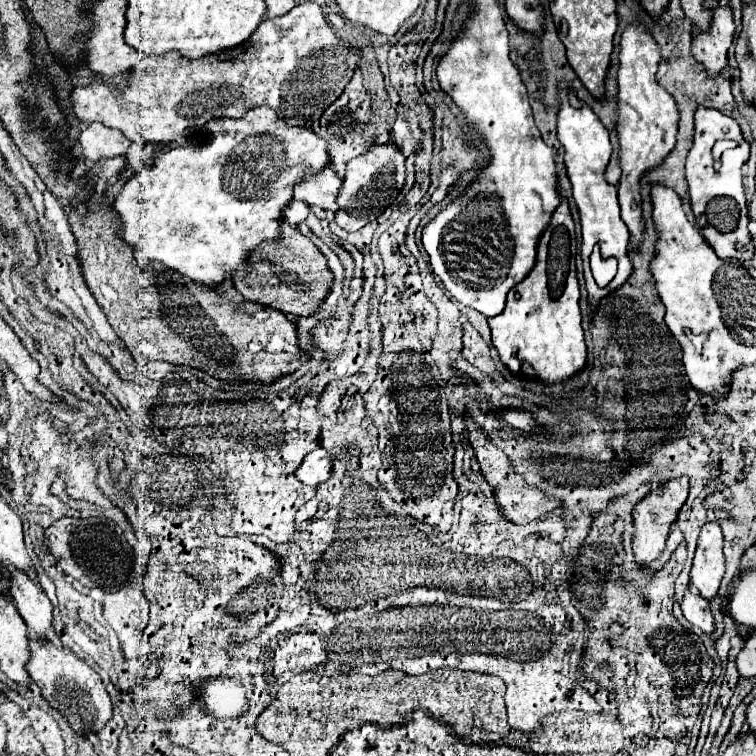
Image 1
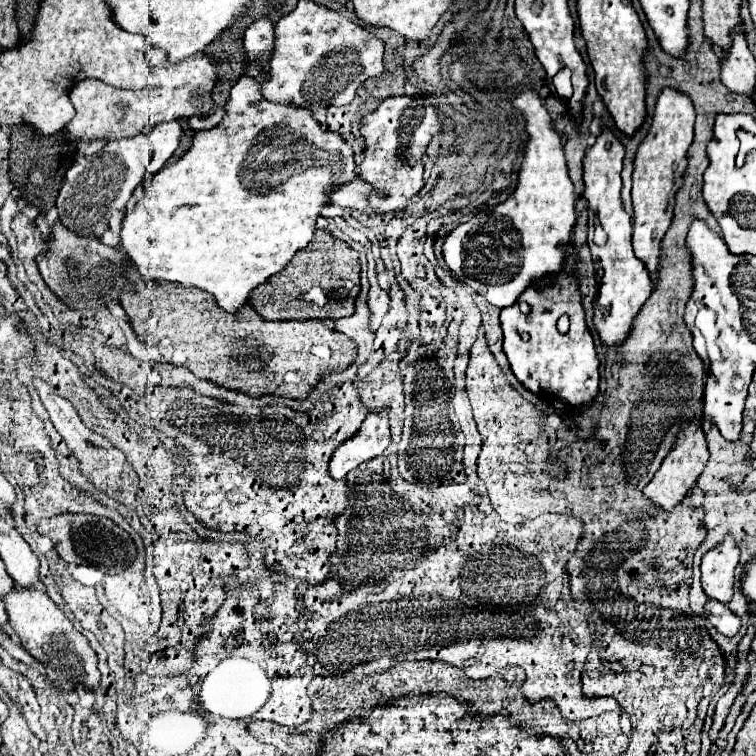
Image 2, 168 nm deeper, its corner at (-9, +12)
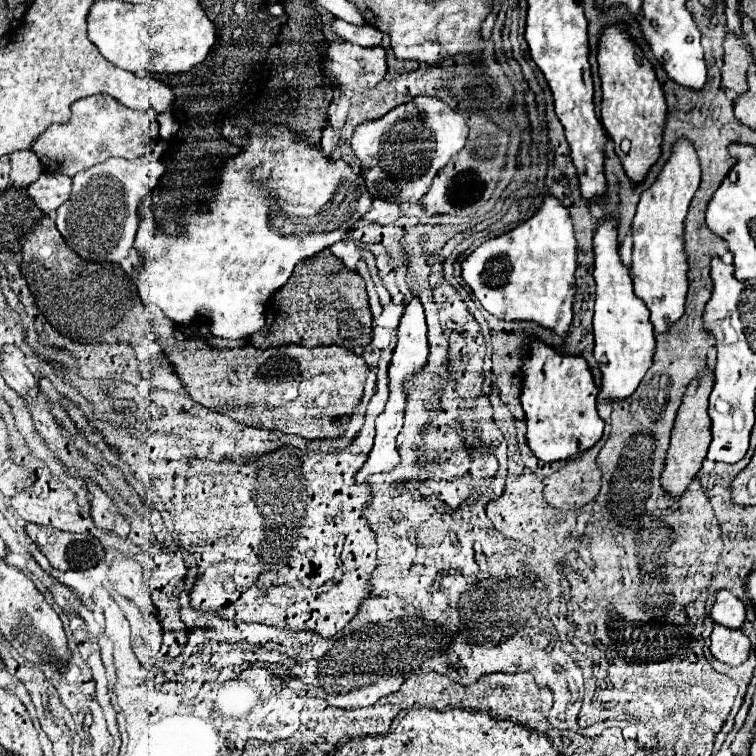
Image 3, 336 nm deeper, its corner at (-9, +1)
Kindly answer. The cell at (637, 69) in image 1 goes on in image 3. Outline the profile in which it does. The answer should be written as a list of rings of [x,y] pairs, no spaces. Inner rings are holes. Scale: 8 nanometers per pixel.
[[[679,137],[671,145],[671,155],[657,175],[657,181],[641,193],[633,219],[633,263],[631,277],[635,295],[645,301],[651,311],[655,331],[667,331],[685,311],[687,295],[687,263],[683,251],[683,219],[687,207],[699,187],[699,159],[693,143]]]

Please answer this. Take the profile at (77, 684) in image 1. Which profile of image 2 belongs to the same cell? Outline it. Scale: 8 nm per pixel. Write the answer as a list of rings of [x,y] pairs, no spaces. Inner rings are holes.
[[[15,586],[13,592],[5,594],[5,610],[9,616],[9,626],[17,634],[21,646],[45,666],[47,678],[57,688],[67,692],[75,686],[85,686],[87,690],[99,686],[101,674],[97,670],[97,654],[91,650],[87,638],[73,628],[69,618],[43,588]]]

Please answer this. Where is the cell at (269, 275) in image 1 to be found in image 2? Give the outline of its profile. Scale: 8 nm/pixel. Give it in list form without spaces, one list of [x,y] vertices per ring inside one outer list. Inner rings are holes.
[[[317,230],[309,246],[297,252],[281,274],[255,290],[251,306],[263,320],[339,320],[353,316],[359,290],[359,254],[347,242]]]

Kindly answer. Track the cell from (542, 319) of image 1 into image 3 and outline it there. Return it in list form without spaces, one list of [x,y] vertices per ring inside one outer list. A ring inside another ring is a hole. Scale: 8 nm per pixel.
[[[533,337],[521,365],[521,405],[527,419],[527,443],[541,461],[571,459],[593,447],[603,435],[603,419],[597,415],[597,393],[591,367],[581,355],[567,355]]]

